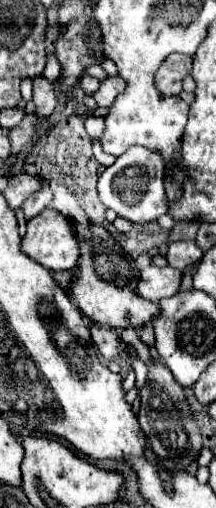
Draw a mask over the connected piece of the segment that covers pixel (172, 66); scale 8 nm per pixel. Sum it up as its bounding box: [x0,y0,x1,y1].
[155,53,193,95]

